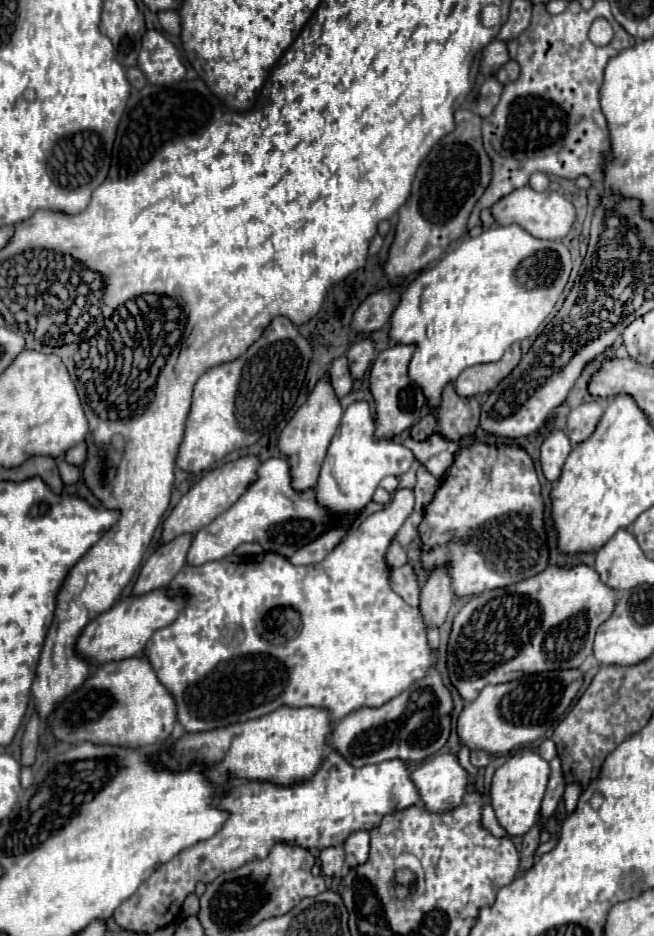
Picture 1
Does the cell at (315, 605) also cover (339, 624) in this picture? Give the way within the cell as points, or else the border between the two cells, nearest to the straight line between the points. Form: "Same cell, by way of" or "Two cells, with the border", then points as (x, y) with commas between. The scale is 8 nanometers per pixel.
Same cell, by way of (316, 612)

